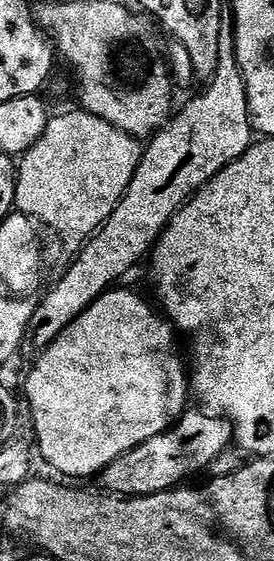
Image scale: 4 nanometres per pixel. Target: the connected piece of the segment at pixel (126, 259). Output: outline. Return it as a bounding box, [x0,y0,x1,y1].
[19,18,255,361]

